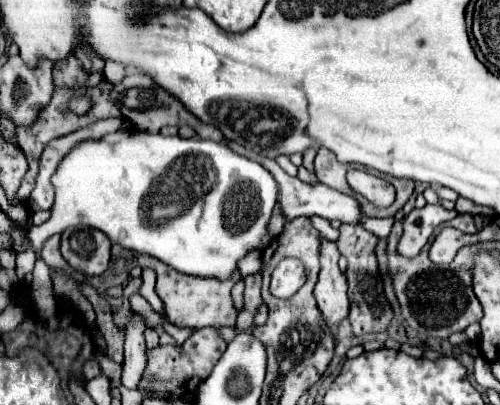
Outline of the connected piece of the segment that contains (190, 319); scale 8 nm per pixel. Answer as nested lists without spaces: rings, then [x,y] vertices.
[[[138,256],[140,266],[152,268],[158,276],[156,282],[156,294],[164,302],[164,316],[168,318],[170,324],[178,328],[220,328],[220,326],[234,326],[236,324],[236,308],[230,296],[232,286],[240,280],[240,274],[236,272],[228,280],[216,280],[216,278],[198,278],[198,276],[188,276],[182,272],[176,272],[174,268],[166,266],[164,262],[152,258],[152,256]]]

